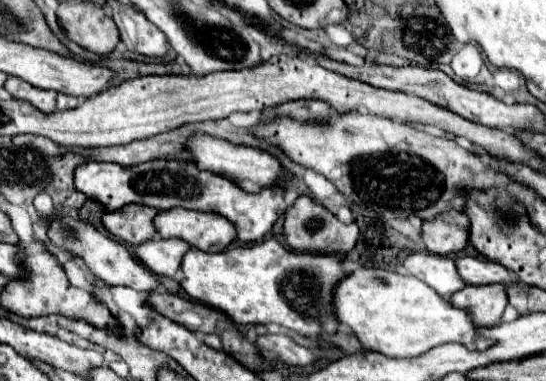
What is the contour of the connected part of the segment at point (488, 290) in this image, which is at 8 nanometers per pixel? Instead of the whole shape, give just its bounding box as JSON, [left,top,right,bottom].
[456,285,508,327]

